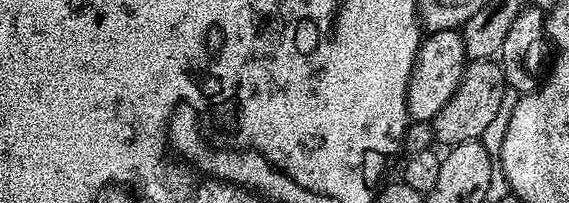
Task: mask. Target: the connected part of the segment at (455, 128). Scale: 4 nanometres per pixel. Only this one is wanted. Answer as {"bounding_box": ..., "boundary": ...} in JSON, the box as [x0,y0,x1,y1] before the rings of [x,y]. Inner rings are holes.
{"bounding_box":[432,59,506,149],"boundary":[[[473,59],[464,68],[464,76],[460,87],[442,105],[442,109],[432,120],[432,133],[437,144],[444,149],[451,149],[462,145],[466,141],[483,140],[486,125],[490,125],[494,113],[498,113],[498,105],[502,105],[502,97],[506,90],[504,82],[504,68],[492,59]]]}

